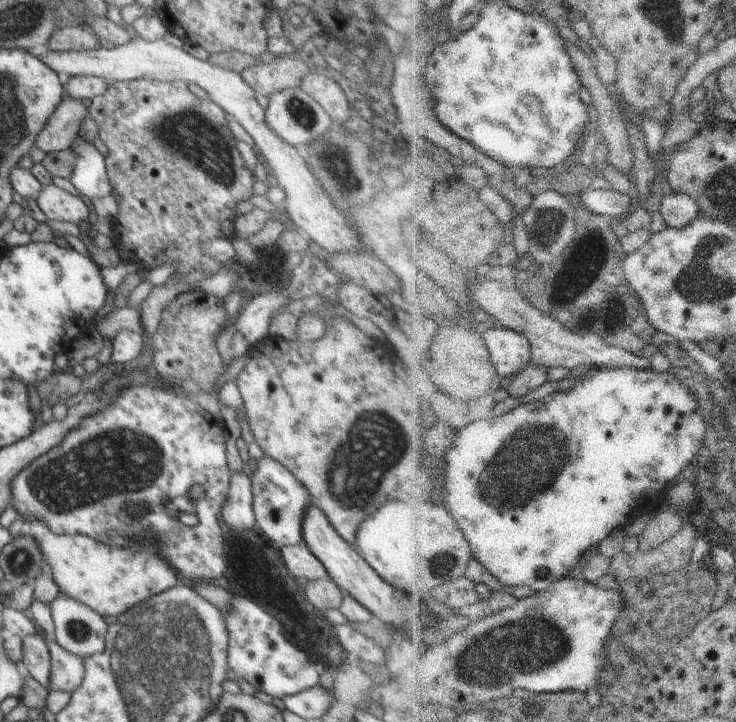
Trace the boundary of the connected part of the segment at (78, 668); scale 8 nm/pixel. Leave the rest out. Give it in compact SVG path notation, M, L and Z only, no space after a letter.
M48 639L47 644L51 648L51 684L47 689L72 694L82 684L84 659L64 652L64 648L58 646L54 639Z

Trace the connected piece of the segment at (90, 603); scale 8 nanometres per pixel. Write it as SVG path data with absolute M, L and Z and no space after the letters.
M27 518L25 521L34 544L42 550L44 560L50 565L53 580L61 594L82 602L104 618L121 615L150 596L158 595L180 582L174 568L170 568L170 564L158 556L157 546L152 546L154 536L150 536L148 546L132 546L132 542L129 542L125 548L112 548L86 535L54 534L40 520Z

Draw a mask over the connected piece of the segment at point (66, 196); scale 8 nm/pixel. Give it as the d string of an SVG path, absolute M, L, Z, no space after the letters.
M54 184L44 186L35 198L38 208L47 219L60 220L78 224L82 220L92 220L90 207L84 203L82 197L74 196Z

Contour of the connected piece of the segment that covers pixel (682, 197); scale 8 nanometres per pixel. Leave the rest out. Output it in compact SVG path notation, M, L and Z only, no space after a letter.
M674 191L660 204L660 212L668 227L686 228L700 216L701 204L690 194Z

